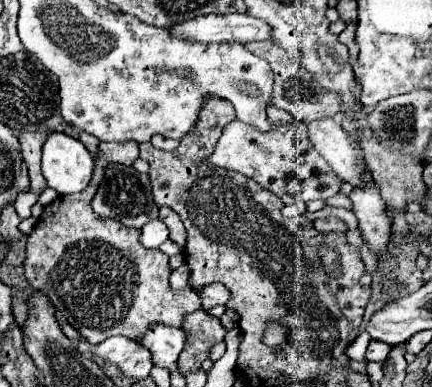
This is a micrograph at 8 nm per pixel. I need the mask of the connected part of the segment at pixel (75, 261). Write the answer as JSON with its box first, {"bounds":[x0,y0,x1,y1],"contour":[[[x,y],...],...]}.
{"bounds":[25,141,201,343],"contour":[[[119,141],[119,143],[99,143],[101,155],[95,159],[95,173],[85,191],[75,195],[61,195],[53,203],[49,203],[39,217],[33,233],[27,239],[27,259],[25,259],[25,277],[35,289],[43,289],[69,325],[73,325],[85,339],[91,343],[101,343],[107,337],[123,335],[129,339],[141,339],[149,325],[159,321],[163,325],[183,327],[185,315],[201,309],[201,299],[193,289],[171,291],[169,287],[169,257],[159,249],[145,249],[139,243],[139,233],[131,233],[123,229],[123,225],[115,223],[115,219],[99,219],[91,209],[91,199],[103,179],[103,167],[109,161],[121,165],[133,165],[139,157],[139,145],[135,141]]]}

